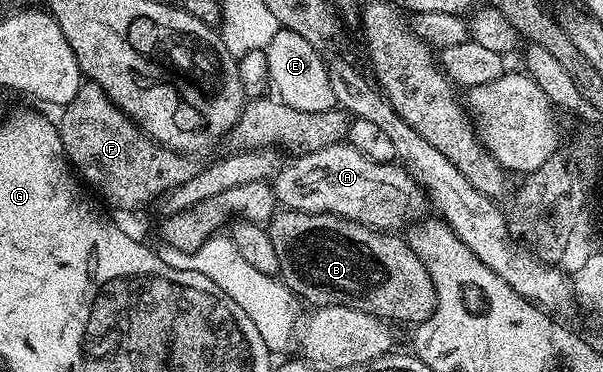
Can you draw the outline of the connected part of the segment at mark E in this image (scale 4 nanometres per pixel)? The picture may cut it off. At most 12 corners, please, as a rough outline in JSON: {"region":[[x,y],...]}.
{"region":[[280,27],[270,83],[296,111],[337,106],[318,47]]}

